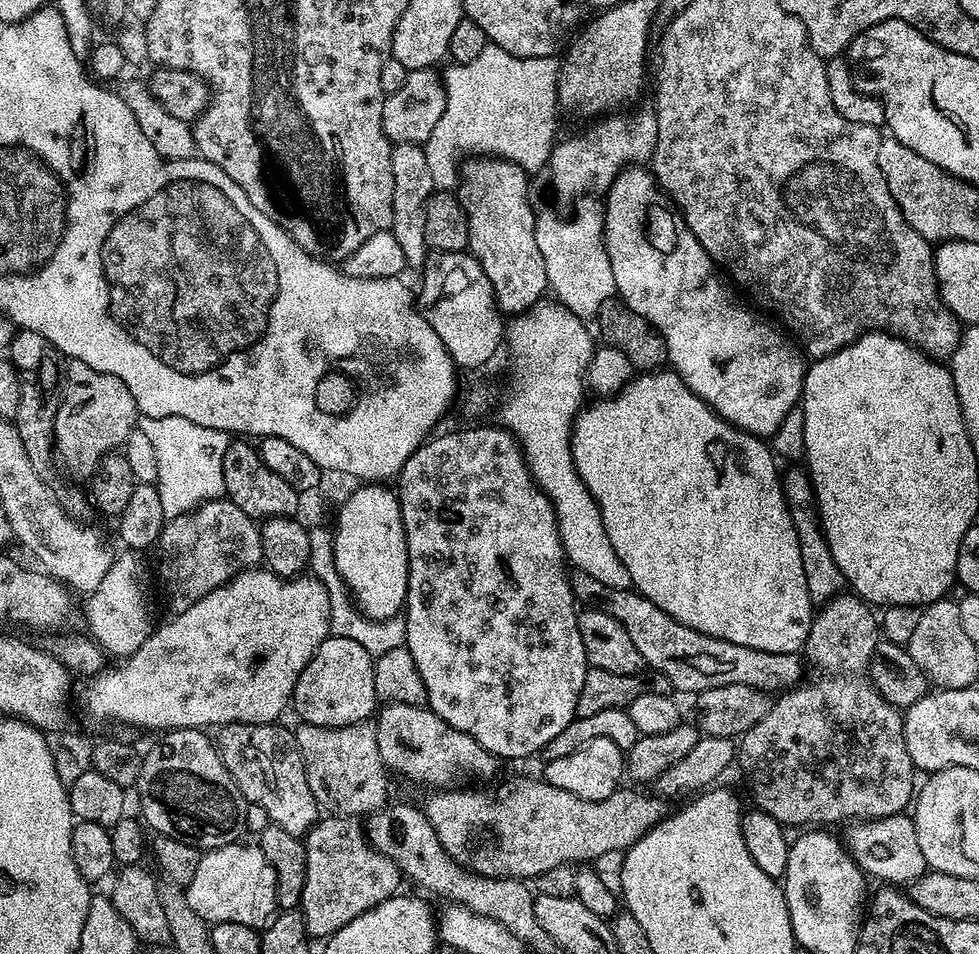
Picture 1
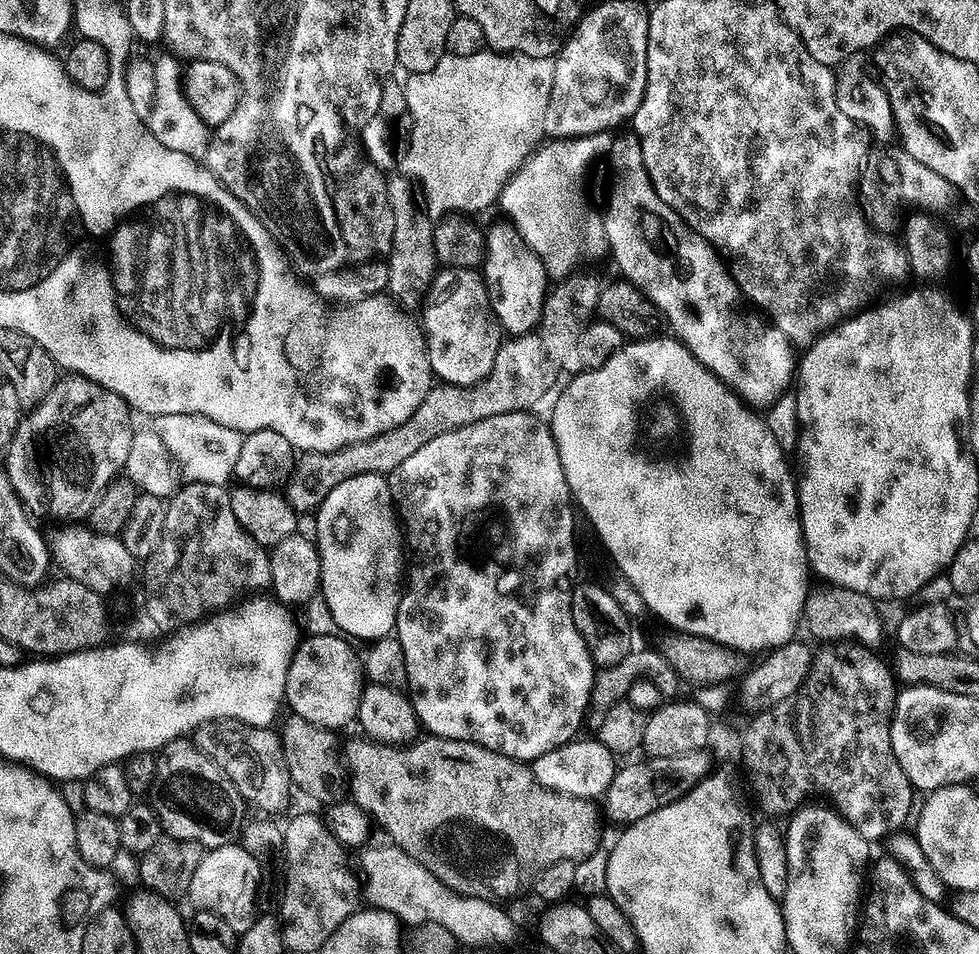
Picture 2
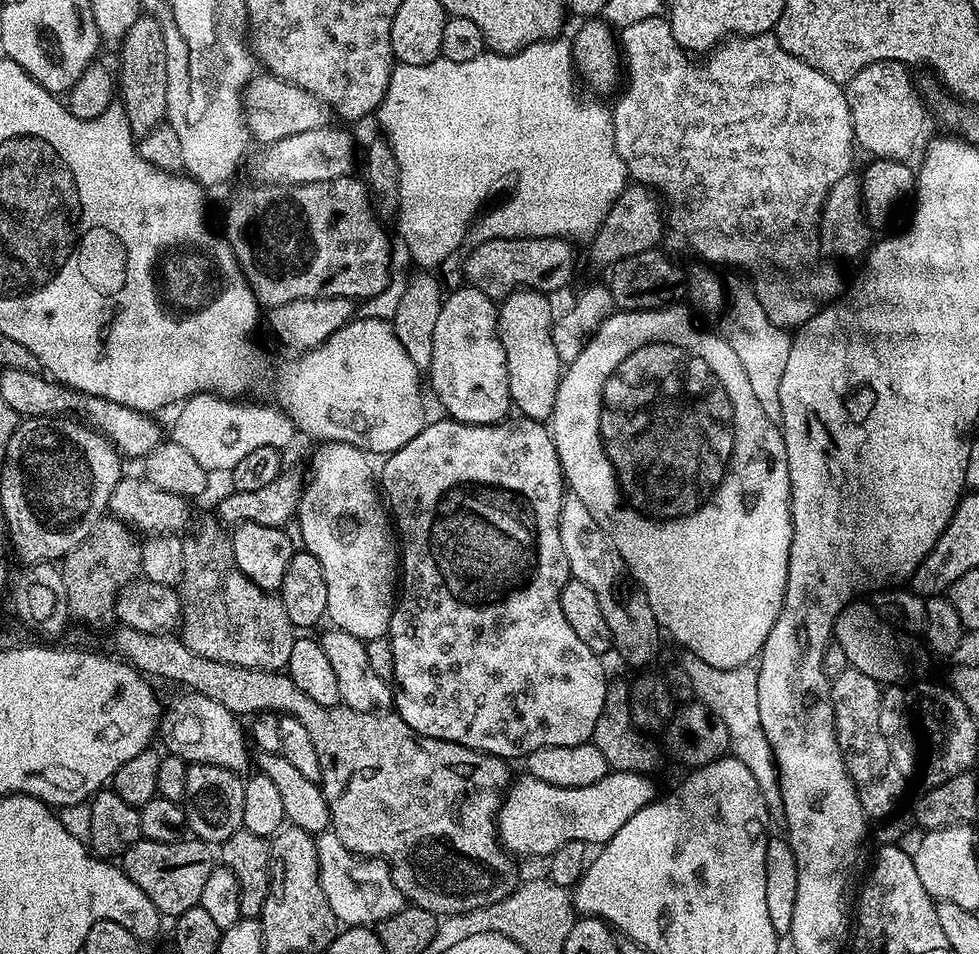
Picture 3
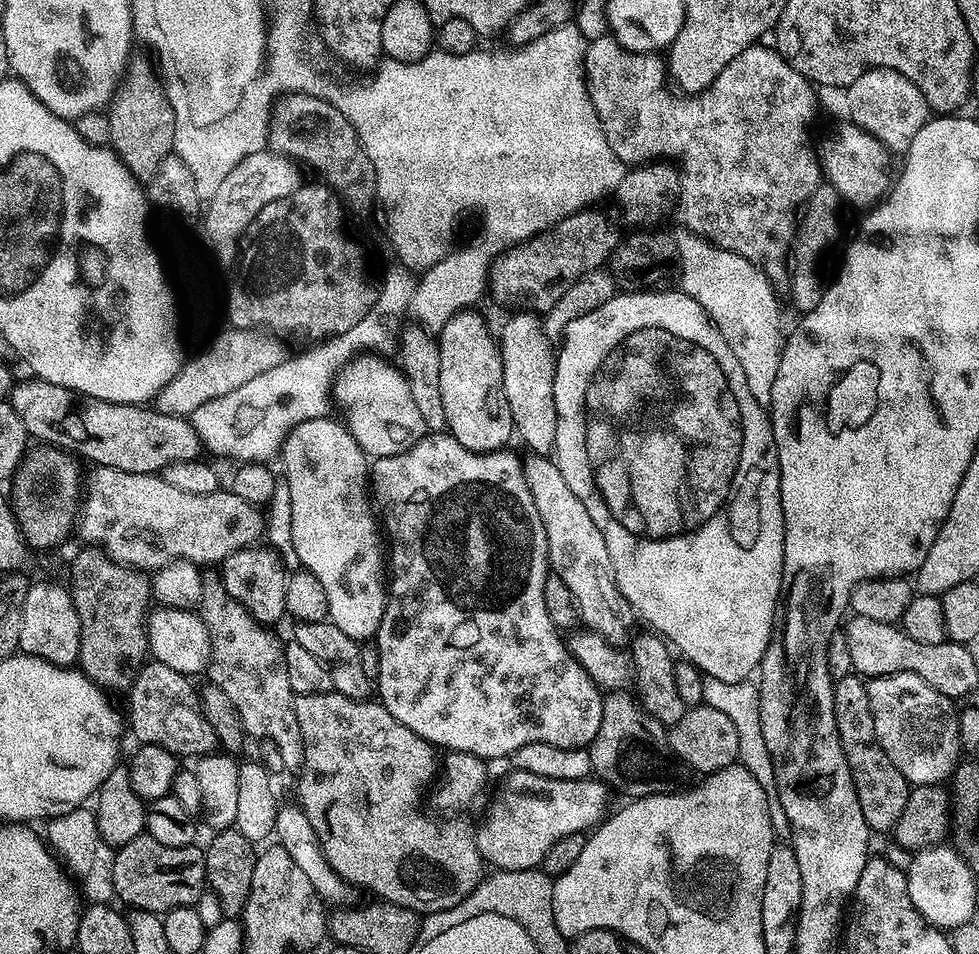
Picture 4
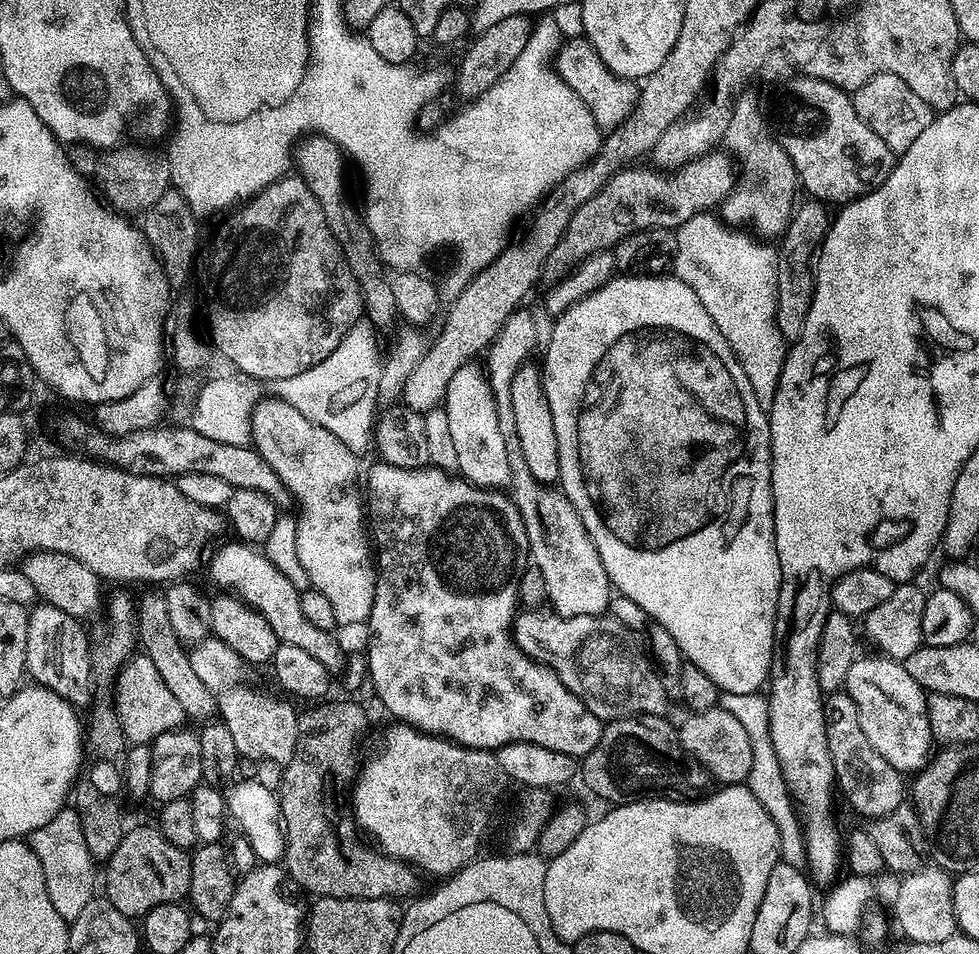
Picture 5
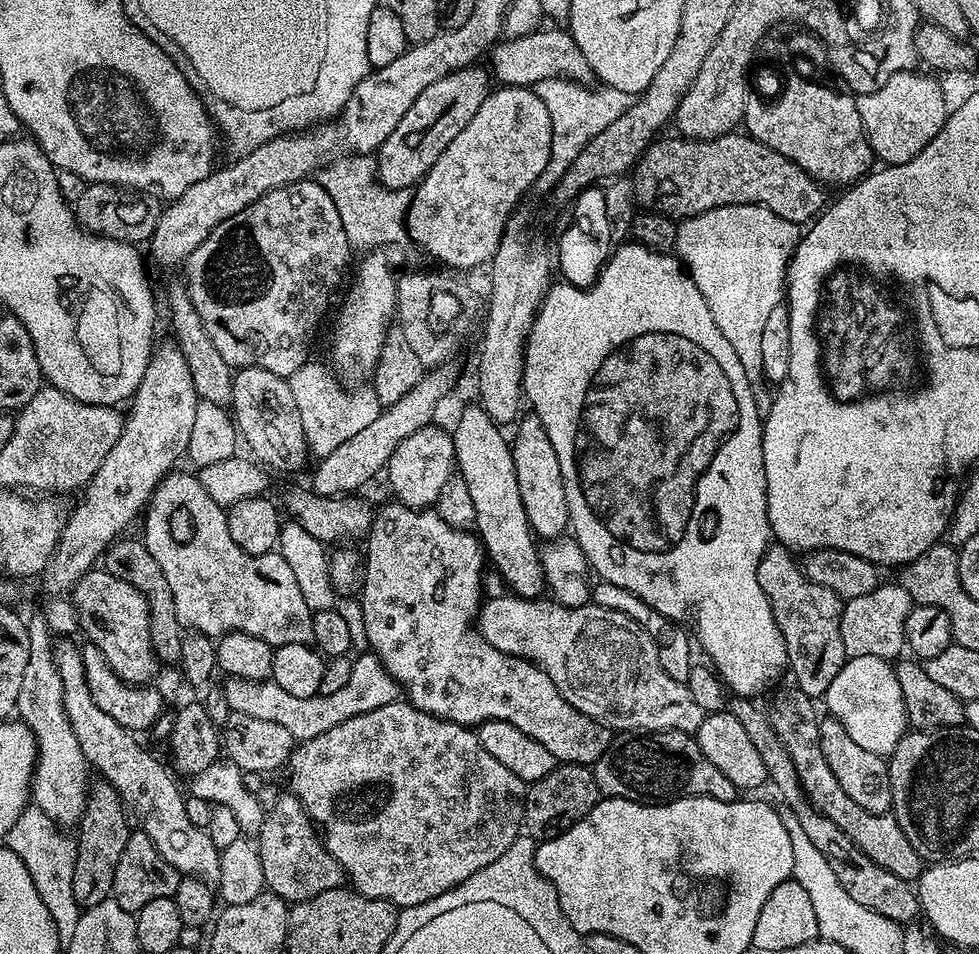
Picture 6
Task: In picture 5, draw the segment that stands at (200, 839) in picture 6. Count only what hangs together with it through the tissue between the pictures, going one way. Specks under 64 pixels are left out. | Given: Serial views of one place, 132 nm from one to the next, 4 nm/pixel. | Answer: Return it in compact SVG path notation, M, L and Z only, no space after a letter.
M39 603L28 614L26 630L27 675L33 676L41 688L48 688L73 706L93 703L94 681L92 679L92 649L90 639L84 633L85 625L74 619L66 610L58 610L53 604Z

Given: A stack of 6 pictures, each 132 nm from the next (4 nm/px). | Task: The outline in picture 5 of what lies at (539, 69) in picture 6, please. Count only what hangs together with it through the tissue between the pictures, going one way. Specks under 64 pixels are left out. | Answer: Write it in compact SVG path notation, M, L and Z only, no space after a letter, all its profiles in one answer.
M587 38L565 39L554 57L554 69L562 81L589 107L601 130L617 128L636 109L637 81L615 76L606 66L606 62L598 58Z

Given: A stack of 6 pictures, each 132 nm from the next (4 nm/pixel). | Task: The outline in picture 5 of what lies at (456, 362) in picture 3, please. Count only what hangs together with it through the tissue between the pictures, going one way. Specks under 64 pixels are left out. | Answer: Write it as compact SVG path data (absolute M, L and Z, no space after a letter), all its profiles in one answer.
M473 362L458 370L458 374L450 380L442 407L446 418L450 418L450 435L458 453L459 475L483 490L504 490L512 483L509 459L506 458L505 443L498 427L498 412L488 373L478 365Z

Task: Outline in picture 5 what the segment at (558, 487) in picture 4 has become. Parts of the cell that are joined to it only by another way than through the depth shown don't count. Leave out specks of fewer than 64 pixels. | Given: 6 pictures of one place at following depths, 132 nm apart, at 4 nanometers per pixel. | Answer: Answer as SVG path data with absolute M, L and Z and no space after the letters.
M517 310L514 314L510 314L510 318L506 318L500 333L492 339L491 344L486 349L488 381L494 396L494 406L498 412L498 427L500 427L502 433L502 442L505 443L506 458L509 459L510 474L512 475L510 499L516 505L516 509L520 511L520 517L526 526L530 560L533 560L531 563L535 568L542 570L542 578L546 582L546 594L548 595L547 603L550 605L551 611L557 612L557 614L566 618L603 616L608 612L608 601L614 595L614 589L608 583L606 566L602 566L602 558L598 554L586 526L582 526L582 518L578 514L578 510L574 510L572 503L564 497L563 491L538 483L534 476L530 474L526 458L523 457L522 446L519 445L510 390L514 387L514 374L518 374L520 367L529 363L531 356L528 355L536 348L536 320L530 313L524 311Z

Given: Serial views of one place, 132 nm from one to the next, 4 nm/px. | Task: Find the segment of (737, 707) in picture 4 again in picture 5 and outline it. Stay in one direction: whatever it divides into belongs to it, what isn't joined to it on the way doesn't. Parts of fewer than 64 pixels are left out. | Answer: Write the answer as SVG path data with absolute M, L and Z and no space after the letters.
M760 692L750 694L730 694L720 693L719 707L724 708L746 730L746 735L750 737L750 750L752 751L752 765L750 774L746 781L746 787L762 802L762 810L770 814L774 826L778 826L778 838L780 839L781 861L798 869L803 869L809 863L809 851L804 841L805 827L801 817L798 815L797 805L794 797L788 790L788 783L782 774L782 766L778 762L778 754L774 754L774 742L770 738L770 706L768 696Z

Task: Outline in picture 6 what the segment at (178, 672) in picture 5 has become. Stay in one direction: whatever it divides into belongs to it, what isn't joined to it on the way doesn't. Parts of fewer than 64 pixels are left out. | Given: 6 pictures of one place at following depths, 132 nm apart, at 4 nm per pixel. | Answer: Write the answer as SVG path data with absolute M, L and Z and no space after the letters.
M130 538L117 539L110 544L104 555L105 571L114 574L122 581L133 585L148 601L148 613L150 614L150 634L152 648L156 652L157 659L161 662L177 663L182 656L182 644L184 641L184 627L177 616L174 605L174 596L170 586L167 585L166 574L158 566L154 556L146 550L141 539Z

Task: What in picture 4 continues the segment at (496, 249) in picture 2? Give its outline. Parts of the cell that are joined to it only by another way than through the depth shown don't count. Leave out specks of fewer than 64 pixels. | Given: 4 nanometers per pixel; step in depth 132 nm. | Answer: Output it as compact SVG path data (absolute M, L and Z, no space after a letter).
M517 311L498 332L502 358L502 386L510 406L512 427L529 452L548 456L556 447L556 407L554 406L554 374L556 352L554 342L546 338L544 321L537 313Z

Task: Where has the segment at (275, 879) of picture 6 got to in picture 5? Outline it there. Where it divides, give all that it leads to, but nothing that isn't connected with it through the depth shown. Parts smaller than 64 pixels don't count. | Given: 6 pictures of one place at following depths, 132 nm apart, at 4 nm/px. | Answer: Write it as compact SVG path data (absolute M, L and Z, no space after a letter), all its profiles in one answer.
M356 704L320 708L303 717L294 758L283 765L284 777L278 793L284 830L282 867L297 889L304 894L309 892L312 898L387 900L411 897L416 888L417 873L411 865L360 845L348 795L358 775L356 739L363 728L364 712Z

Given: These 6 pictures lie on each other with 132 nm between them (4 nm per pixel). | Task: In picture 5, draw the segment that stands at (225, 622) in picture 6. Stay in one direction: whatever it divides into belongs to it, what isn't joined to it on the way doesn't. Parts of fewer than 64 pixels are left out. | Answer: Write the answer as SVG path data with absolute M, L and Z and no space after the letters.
M235 543L224 544L213 554L212 561L208 564L208 572L212 575L213 582L220 590L239 598L262 618L266 618L266 622L270 622L270 630L274 630L282 644L306 650L317 662L322 662L322 666L326 666L329 674L343 672L346 648L335 640L337 637L333 633L318 630L318 626L314 626L307 620L306 614L302 614L301 591L290 582L287 574L253 545Z

